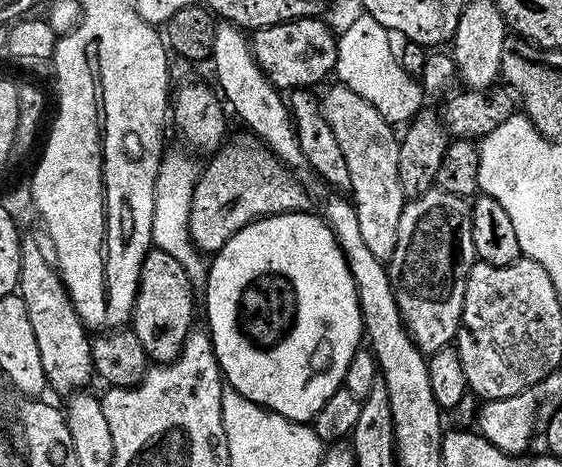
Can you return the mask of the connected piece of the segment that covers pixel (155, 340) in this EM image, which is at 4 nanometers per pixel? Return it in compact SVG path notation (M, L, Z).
M155 246L149 248L142 262L130 321L130 327L138 334L138 342L142 342L142 350L146 350L149 361L168 364L178 358L189 332L194 328L192 319L196 316L198 300L197 297L196 300L192 297L192 291L194 285L186 274L182 262L166 254L166 250Z

